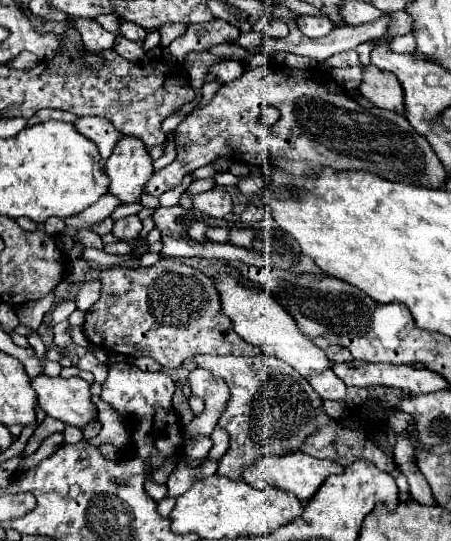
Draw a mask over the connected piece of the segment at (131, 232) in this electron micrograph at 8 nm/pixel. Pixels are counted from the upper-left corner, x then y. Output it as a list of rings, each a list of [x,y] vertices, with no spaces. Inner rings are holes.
[[[130,215],[130,217],[118,219],[118,221],[114,223],[112,235],[114,235],[118,241],[132,241],[132,239],[138,239],[140,231],[142,231],[142,223],[140,223],[138,215]]]

